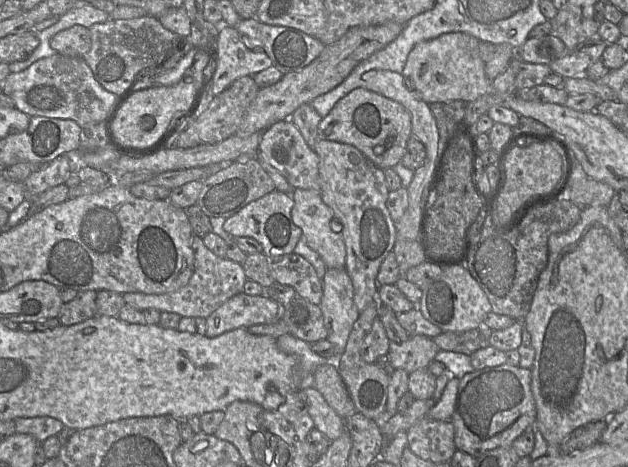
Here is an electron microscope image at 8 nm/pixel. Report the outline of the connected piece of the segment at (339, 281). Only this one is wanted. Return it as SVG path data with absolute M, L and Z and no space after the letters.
M327 268L323 277L323 296L320 301L327 340L336 349L336 360L346 347L359 311L353 297L353 284L345 268Z

